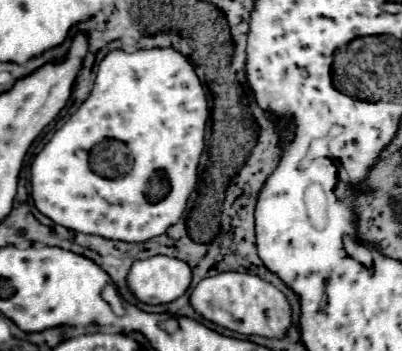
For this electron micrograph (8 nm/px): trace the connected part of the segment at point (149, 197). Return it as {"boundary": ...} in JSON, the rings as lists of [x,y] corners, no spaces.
{"boundary":[[[150,48],[136,50],[132,54],[124,50],[108,52],[98,66],[98,76],[90,96],[70,116],[70,120],[54,132],[52,140],[32,162],[30,174],[34,206],[52,222],[74,232],[96,234],[108,240],[122,242],[146,242],[154,236],[160,236],[162,232],[166,232],[168,226],[178,222],[190,194],[196,190],[198,162],[204,152],[208,118],[210,110],[202,82],[194,72],[190,60],[178,50]]]}

